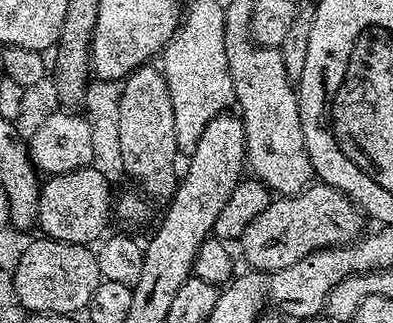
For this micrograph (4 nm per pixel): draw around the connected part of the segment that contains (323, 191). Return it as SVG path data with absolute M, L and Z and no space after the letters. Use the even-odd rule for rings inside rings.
M310 183L302 193L295 193L291 197L278 196L270 200L269 205L251 223L247 223L245 229L240 230L241 253L250 270L262 273L273 273L283 267L291 267L291 263L299 263L307 255L311 255L320 249L333 249L337 245L348 245L362 236L361 221L363 214L344 193L335 187L324 183Z

